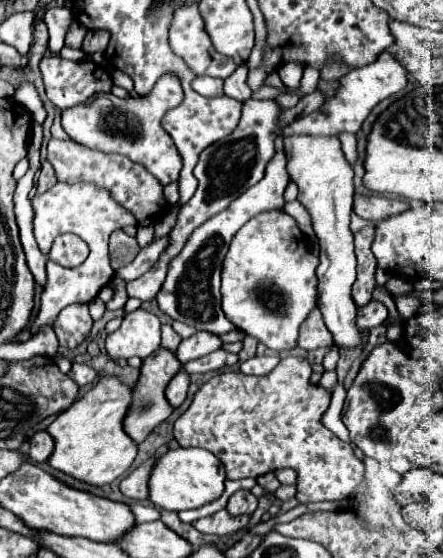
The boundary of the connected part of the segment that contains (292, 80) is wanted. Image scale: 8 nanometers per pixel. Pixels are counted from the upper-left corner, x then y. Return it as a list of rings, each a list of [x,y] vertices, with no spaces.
[[[286,63],[278,69],[281,81],[289,88],[297,89],[301,85],[301,77],[303,77],[303,66],[299,63]]]

